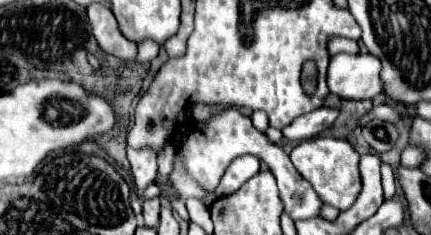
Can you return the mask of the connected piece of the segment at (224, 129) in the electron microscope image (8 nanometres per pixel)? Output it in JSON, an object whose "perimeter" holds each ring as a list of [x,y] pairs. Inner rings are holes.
{"perimeter":[[[227,107],[219,113],[215,113],[209,121],[195,121],[193,133],[187,135],[187,139],[179,147],[179,157],[181,157],[181,163],[187,171],[187,175],[193,177],[207,191],[213,191],[217,187],[217,181],[225,173],[225,167],[229,167],[229,163],[235,157],[245,155],[245,153],[255,155],[267,163],[267,167],[271,169],[271,173],[277,179],[283,209],[291,219],[309,219],[309,217],[319,215],[321,199],[317,197],[317,193],[313,191],[309,181],[301,179],[301,175],[293,167],[289,155],[283,151],[283,147],[269,141],[269,137],[265,133],[261,133],[259,129],[255,129],[251,119],[243,113],[239,113],[239,109],[235,109],[235,107]]]}

